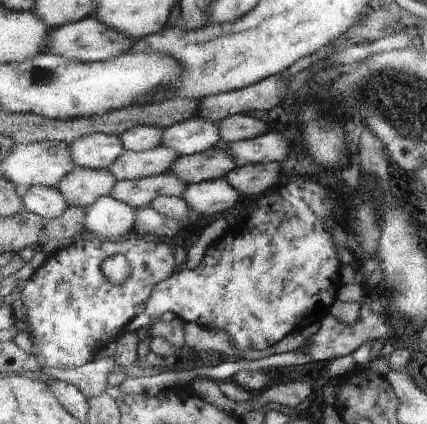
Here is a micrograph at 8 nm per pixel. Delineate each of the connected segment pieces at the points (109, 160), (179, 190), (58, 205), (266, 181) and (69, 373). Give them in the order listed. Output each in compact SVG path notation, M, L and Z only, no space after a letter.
M100 133L75 142L72 150L78 167L112 170L128 148L123 137Z
M172 172L140 180L120 181L116 184L113 196L141 209L150 207L152 202L162 195L184 199L189 188L188 182L184 182L178 174Z
M31 186L24 200L26 210L40 214L47 220L62 218L70 208L68 198L60 192L59 188L46 186Z
M278 162L248 164L240 165L234 172L228 174L227 179L244 196L253 200L274 188L274 184L278 182L278 174L280 174Z
M105 358L88 362L80 368L62 370L60 368L43 369L55 380L68 381L75 384L89 398L102 396L110 385L110 374L118 369L116 358Z

